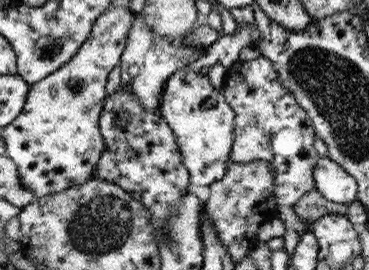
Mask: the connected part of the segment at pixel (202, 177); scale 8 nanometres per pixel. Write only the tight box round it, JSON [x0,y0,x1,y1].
[159,65,237,186]

